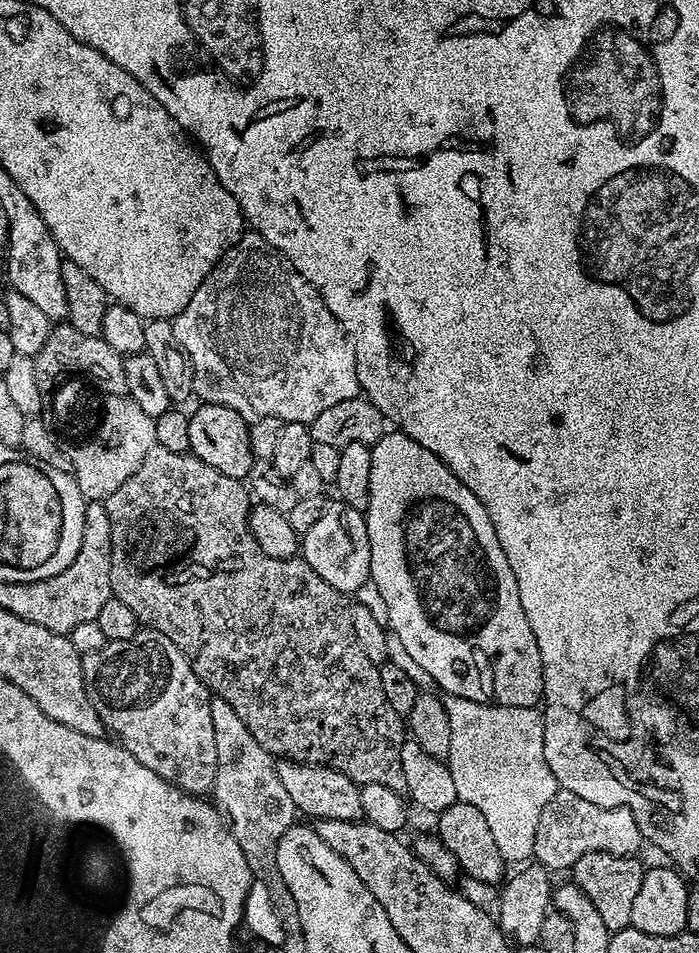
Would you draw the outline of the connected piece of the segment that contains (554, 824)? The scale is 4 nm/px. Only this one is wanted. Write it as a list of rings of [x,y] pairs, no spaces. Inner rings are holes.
[[[558,790],[550,802],[546,802],[546,810],[542,810],[542,818],[538,818],[537,833],[534,834],[534,860],[542,867],[571,869],[582,854],[605,852],[615,856],[630,856],[639,853],[642,837],[638,830],[638,822],[634,822],[634,814],[628,808],[603,808],[594,806],[594,802],[586,802],[586,798],[578,798],[578,794],[570,794]]]

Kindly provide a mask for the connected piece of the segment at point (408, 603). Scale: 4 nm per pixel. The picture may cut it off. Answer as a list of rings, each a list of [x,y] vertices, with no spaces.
[[[399,430],[385,431],[378,443],[371,446],[372,465],[370,466],[370,498],[366,509],[368,533],[370,534],[370,579],[378,586],[378,594],[382,594],[389,615],[387,627],[391,635],[398,637],[402,646],[406,646],[406,654],[430,674],[432,684],[440,687],[441,693],[458,698],[479,699],[502,706],[522,706],[535,708],[541,703],[544,695],[544,671],[542,670],[542,654],[538,650],[538,642],[534,638],[534,630],[530,630],[530,622],[526,618],[526,610],[522,610],[522,598],[518,598],[518,582],[514,582],[514,570],[510,570],[510,562],[506,562],[506,554],[502,554],[502,546],[498,542],[498,534],[494,534],[494,526],[490,522],[490,514],[470,494],[470,490],[452,473],[426,446],[418,446],[414,438]]]

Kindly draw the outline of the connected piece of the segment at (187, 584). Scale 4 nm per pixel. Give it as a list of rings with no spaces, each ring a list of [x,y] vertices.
[[[155,447],[150,450],[146,462],[142,462],[142,466],[138,466],[138,474],[134,474],[129,478],[119,490],[114,490],[114,494],[110,494],[108,499],[103,501],[103,506],[106,514],[110,514],[110,522],[112,523],[110,586],[112,587],[113,597],[118,602],[130,606],[130,610],[134,610],[134,614],[140,619],[141,625],[145,629],[153,632],[161,632],[166,638],[170,638],[170,642],[174,642],[174,646],[178,646],[178,650],[182,650],[182,654],[190,662],[194,674],[208,687],[209,693],[215,699],[225,700],[226,702],[230,702],[230,706],[234,706],[234,711],[238,713],[238,718],[242,718],[242,722],[246,722],[246,730],[250,730],[250,734],[254,734],[254,738],[258,741],[258,746],[265,748],[274,758],[297,760],[300,764],[324,764],[336,772],[346,774],[346,778],[350,778],[358,785],[377,784],[378,786],[390,786],[390,790],[398,793],[405,791],[406,774],[402,774],[402,746],[406,739],[406,724],[401,716],[391,708],[390,702],[386,702],[386,693],[382,691],[382,678],[380,677],[379,667],[374,662],[370,662],[370,658],[366,658],[366,654],[362,654],[362,646],[358,646],[358,637],[354,634],[352,604],[349,597],[345,593],[334,590],[334,586],[330,586],[330,582],[322,582],[322,578],[318,578],[318,574],[314,574],[314,570],[303,558],[283,560],[282,558],[270,558],[270,554],[262,554],[258,542],[254,542],[254,534],[250,534],[250,526],[248,525],[250,493],[241,481],[230,478],[218,470],[214,470],[214,466],[206,466],[206,462],[202,462],[198,457],[193,456],[191,451],[175,452],[174,450]]]

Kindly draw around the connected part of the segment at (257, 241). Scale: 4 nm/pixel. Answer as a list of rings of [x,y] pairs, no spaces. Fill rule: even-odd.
[[[245,231],[239,242],[233,244],[224,253],[220,263],[213,268],[212,274],[202,282],[202,286],[198,286],[198,290],[194,290],[194,298],[190,298],[186,310],[179,312],[172,320],[172,325],[174,338],[178,338],[182,350],[188,355],[188,361],[192,364],[195,395],[201,396],[199,399],[205,404],[230,406],[230,410],[238,410],[238,414],[242,414],[249,422],[269,416],[283,420],[286,424],[302,422],[311,425],[314,418],[322,414],[322,410],[327,410],[337,402],[346,402],[350,398],[361,395],[356,373],[356,348],[352,345],[352,338],[348,335],[348,331],[341,326],[338,318],[334,318],[334,314],[330,314],[330,310],[326,310],[326,302],[322,302],[314,286],[310,286],[310,282],[306,282],[306,278],[302,278],[302,274],[294,270],[292,263],[277,248],[270,246],[270,242],[266,242],[266,238],[262,238],[257,232]]]

